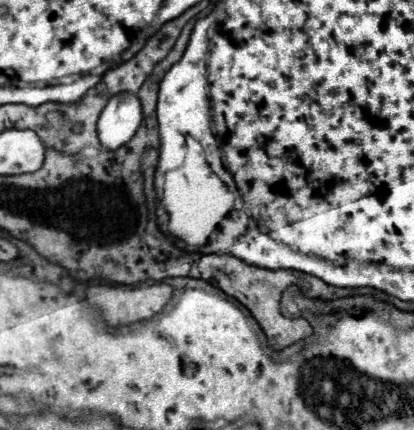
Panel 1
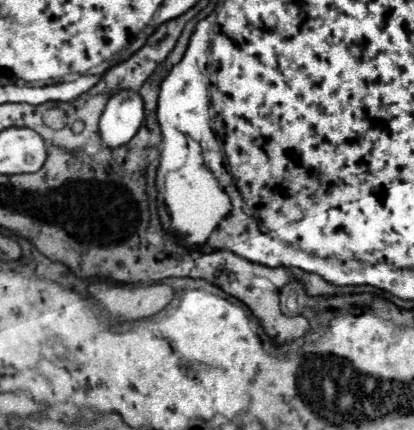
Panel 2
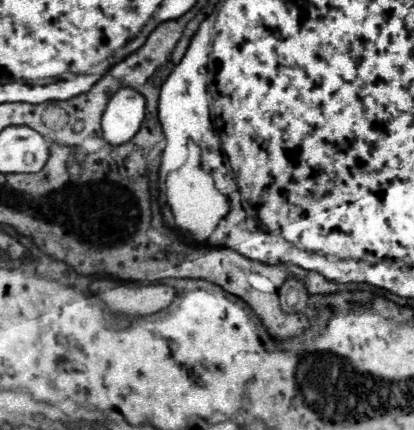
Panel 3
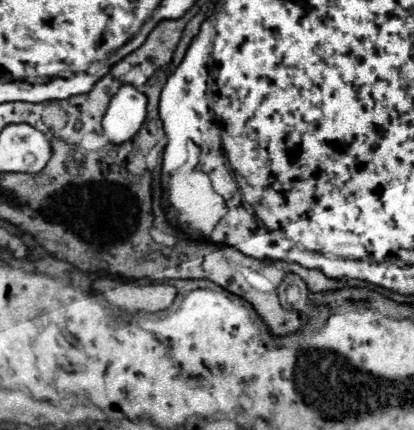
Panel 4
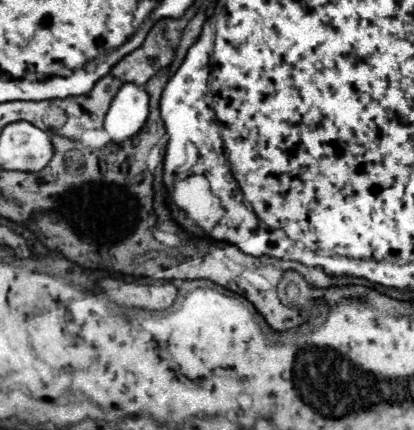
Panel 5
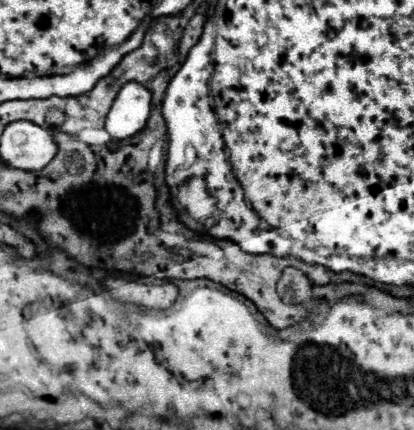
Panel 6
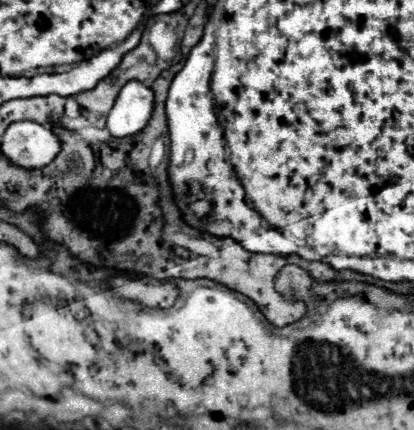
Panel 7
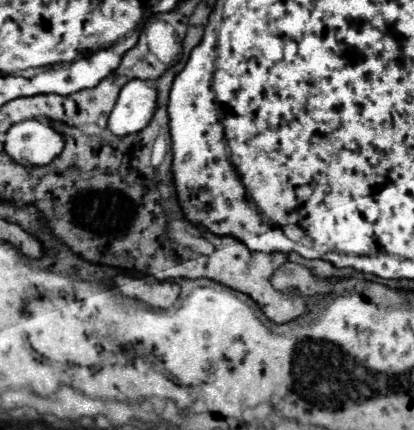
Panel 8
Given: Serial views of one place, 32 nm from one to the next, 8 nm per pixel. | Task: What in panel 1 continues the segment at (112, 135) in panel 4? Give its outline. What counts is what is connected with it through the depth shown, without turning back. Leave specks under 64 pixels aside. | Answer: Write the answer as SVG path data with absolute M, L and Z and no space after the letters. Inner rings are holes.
M132 92L112 96L98 120L98 138L104 148L116 150L124 146L142 122L142 102Z

